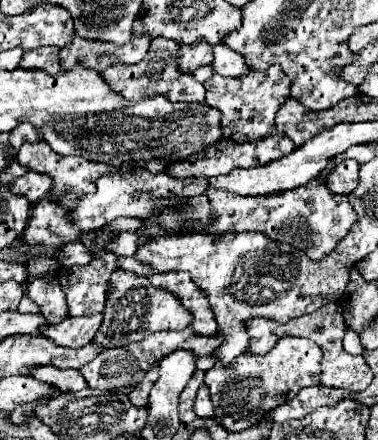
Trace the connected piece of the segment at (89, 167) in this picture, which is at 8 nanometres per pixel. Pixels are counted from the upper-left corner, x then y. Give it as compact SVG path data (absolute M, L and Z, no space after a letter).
M45 141L21 145L21 149L17 153L17 161L31 171L49 173L53 177L53 187L49 191L49 199L55 203L63 203L63 207L67 207L67 209L71 209L81 195L95 193L97 177L101 177L103 173L107 173L111 169L109 163L93 163L93 161L85 161L83 157L63 157L63 155L55 153Z

